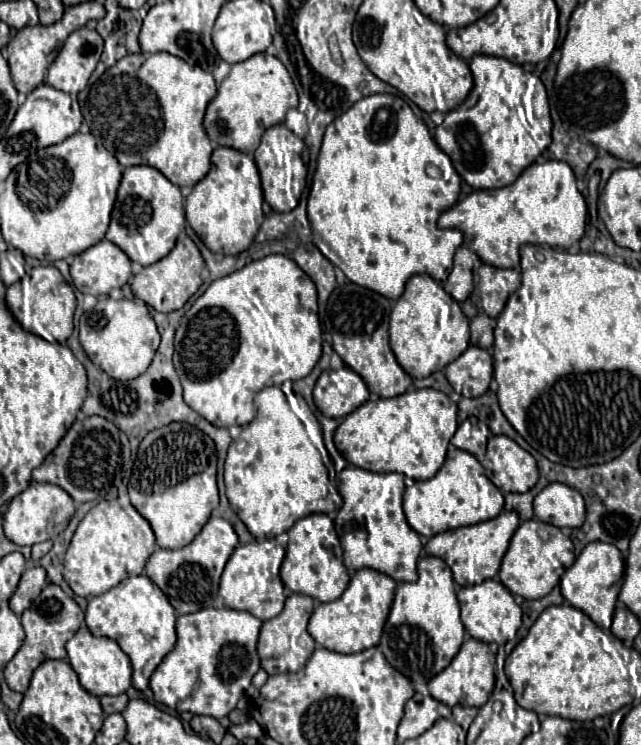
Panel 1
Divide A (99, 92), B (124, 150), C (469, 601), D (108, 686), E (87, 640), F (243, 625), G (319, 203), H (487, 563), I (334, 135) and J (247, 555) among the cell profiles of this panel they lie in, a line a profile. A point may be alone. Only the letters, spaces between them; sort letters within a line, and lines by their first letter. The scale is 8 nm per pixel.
A B
C
D E
F
G I
H
J

